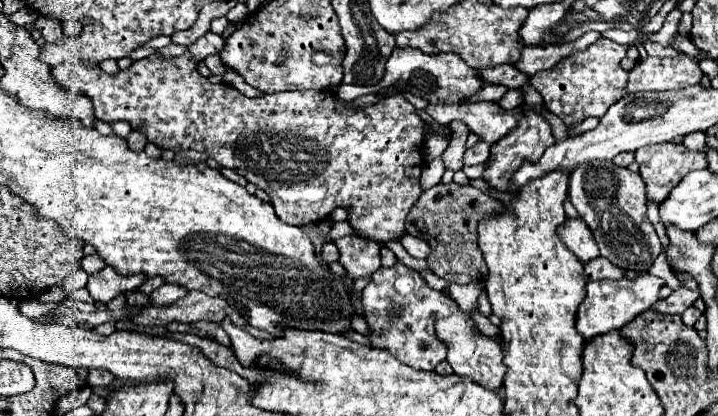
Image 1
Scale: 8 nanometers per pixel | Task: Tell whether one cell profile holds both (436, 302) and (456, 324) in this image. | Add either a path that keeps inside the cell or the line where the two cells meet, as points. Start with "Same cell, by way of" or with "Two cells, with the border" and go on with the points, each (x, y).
Two cells, with the border (444, 292), (450, 296), (458, 307), (457, 314), (439, 319), (435, 323), (435, 331), (438, 338), (441, 338), (441, 341), (446, 343), (445, 360)

